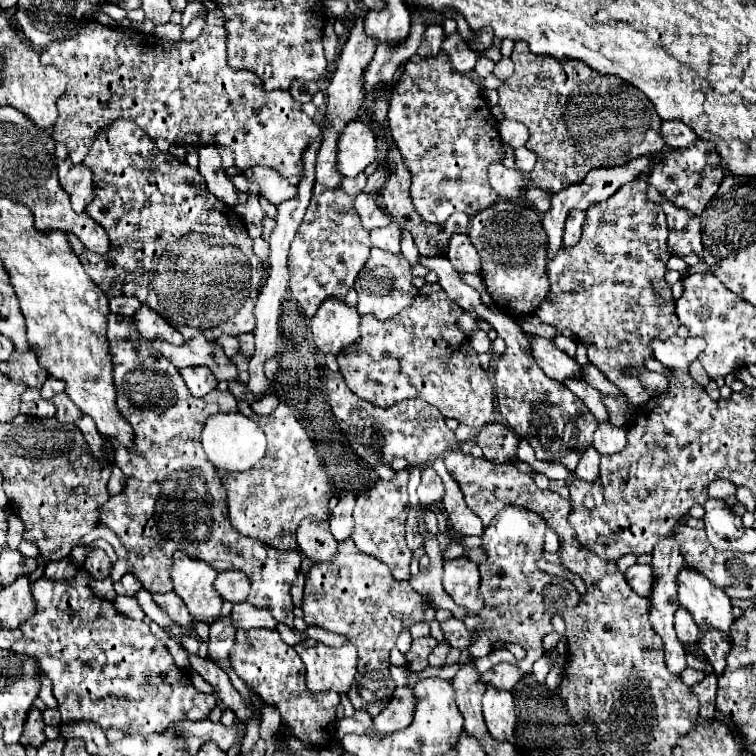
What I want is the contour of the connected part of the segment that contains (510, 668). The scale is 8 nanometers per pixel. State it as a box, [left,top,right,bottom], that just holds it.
[480,664,524,690]

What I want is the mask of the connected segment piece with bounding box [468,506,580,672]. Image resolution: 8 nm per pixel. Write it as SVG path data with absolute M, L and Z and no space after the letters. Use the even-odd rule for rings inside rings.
M506 506L502 512L510 512L510 516L496 516L492 520L492 524L488 524L484 528L484 534L482 534L482 550L486 552L486 562L478 564L478 570L480 570L480 596L484 600L484 608L476 614L482 618L482 622L474 628L474 632L478 634L472 644L468 646L468 652L470 656L474 658L480 658L480 656L488 656L490 654L490 644L488 642L488 636L494 636L494 644L496 642L514 642L518 646L522 646L526 650L526 658L520 662L520 668L524 672L530 672L532 670L532 664L544 656L544 650L542 650L542 636L552 632L552 616L554 614L560 614L564 612L566 608L576 608L578 602L580 602L580 594L578 590L574 588L574 584L566 578L558 578L558 576L550 576L542 570L538 570L536 566L536 560L542 558L544 554L544 532L546 532L546 522L542 516L534 514L534 512L528 512L524 508L516 508L516 506ZM552 582L552 584L562 584L566 590L568 590L568 598L560 604L546 604L542 600L542 588Z

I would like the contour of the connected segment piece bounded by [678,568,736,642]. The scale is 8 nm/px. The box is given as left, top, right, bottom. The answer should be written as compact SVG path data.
M682 568L678 572L678 600L680 606L692 614L696 626L702 630L716 628L726 642L732 642L730 626L736 618L732 614L732 602L724 590L714 586L706 576Z

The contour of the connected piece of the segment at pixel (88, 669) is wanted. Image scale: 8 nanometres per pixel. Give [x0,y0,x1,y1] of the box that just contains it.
[12,570,216,736]

